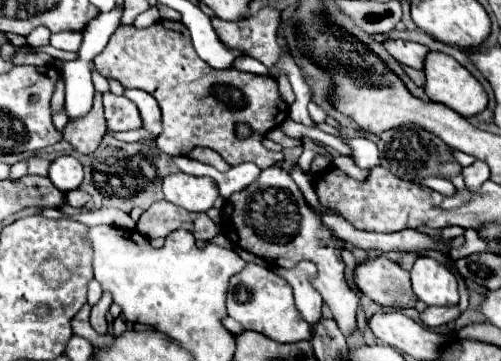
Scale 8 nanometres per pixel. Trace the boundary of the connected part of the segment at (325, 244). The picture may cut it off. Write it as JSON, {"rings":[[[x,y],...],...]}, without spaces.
{"rings":[[[270,166],[262,170],[262,176],[250,184],[250,188],[230,196],[222,208],[222,234],[236,246],[242,248],[272,266],[292,268],[300,260],[312,260],[318,266],[318,276],[314,286],[322,294],[324,302],[330,306],[338,328],[348,338],[356,332],[356,308],[358,296],[348,288],[344,280],[344,260],[342,246],[332,232],[326,232],[314,212],[310,212],[302,192],[290,178],[290,174],[280,166]]]}

